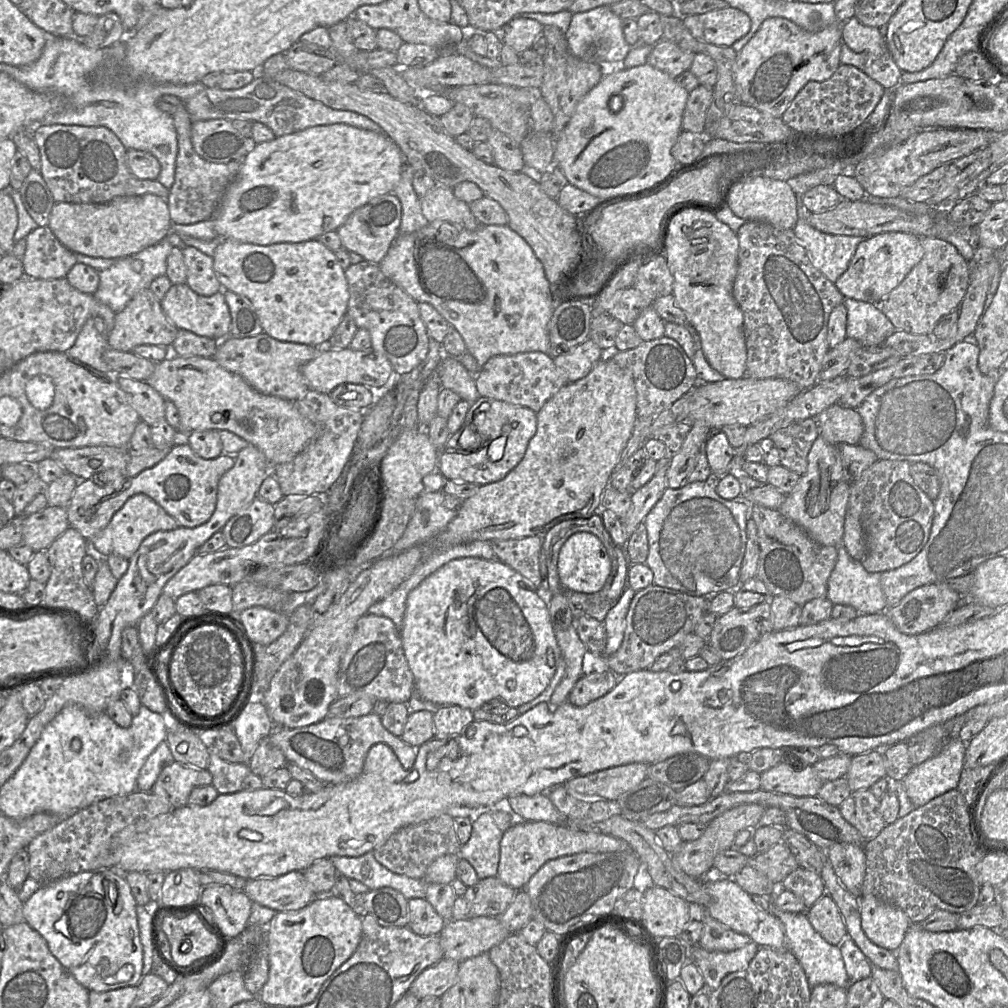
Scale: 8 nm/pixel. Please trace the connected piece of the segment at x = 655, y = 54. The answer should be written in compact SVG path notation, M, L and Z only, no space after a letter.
M661 39L652 46L647 57L647 64L677 78L684 71L689 70L695 54L683 50L678 45L666 39Z

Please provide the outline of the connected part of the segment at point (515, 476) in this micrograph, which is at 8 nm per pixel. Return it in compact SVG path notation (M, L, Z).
M605 356L586 377L567 383L543 405L537 412L536 434L529 441L519 464L502 480L480 486L472 497L462 501L447 529L430 546L438 549L477 540L491 542L542 537L562 521L600 515L602 494L610 483L636 420L637 392L632 373Z

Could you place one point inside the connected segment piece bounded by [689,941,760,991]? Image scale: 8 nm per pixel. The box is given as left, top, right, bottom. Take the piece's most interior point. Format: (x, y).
(714, 966)

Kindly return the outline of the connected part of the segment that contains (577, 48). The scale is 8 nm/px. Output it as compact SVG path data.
M603 5L585 12L574 13L567 31L565 32L569 51L582 60L590 57L589 46L598 47L596 59L606 67L620 66L631 46L624 38L622 19L612 12L610 6Z

